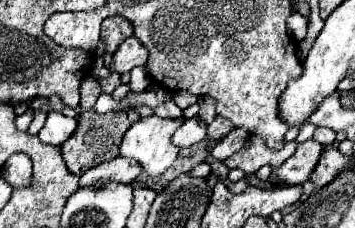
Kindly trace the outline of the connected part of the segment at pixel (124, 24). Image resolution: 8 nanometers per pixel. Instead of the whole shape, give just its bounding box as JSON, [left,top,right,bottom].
[101,16,133,56]

